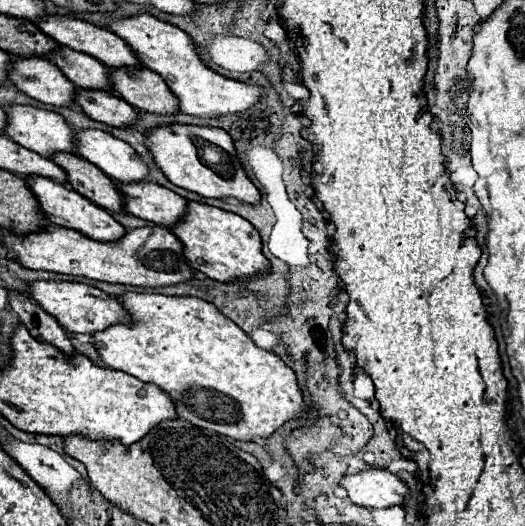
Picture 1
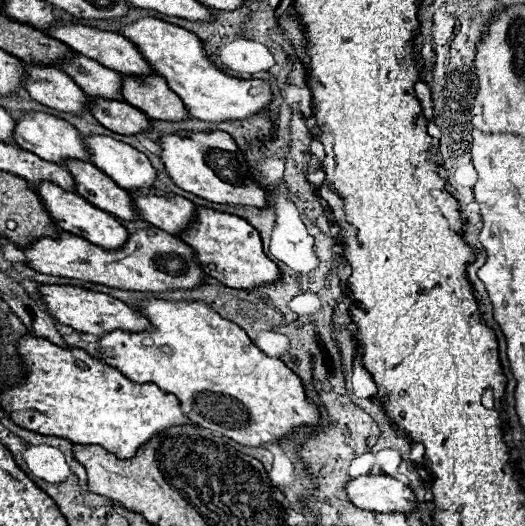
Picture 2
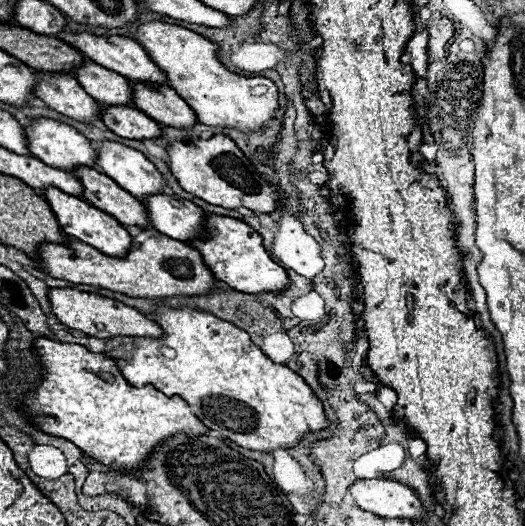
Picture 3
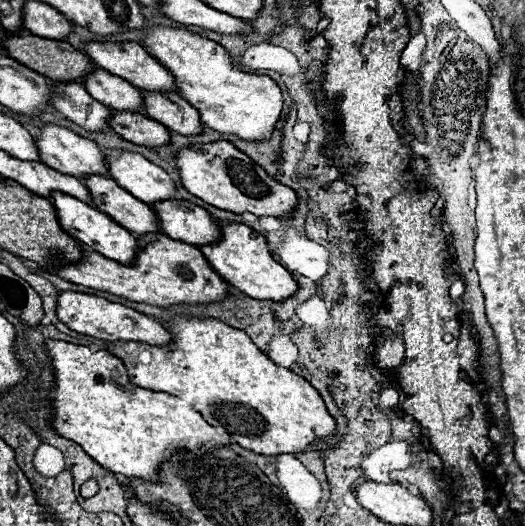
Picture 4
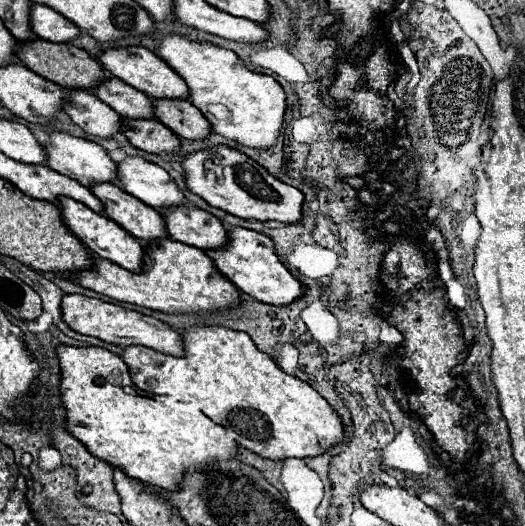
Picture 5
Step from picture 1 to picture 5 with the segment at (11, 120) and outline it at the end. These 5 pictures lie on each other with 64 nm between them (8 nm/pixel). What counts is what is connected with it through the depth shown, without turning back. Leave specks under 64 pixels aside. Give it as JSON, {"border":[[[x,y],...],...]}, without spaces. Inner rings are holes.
{"border":[[[54,132],[50,134],[50,142],[44,144],[46,152],[48,152],[48,166],[64,176],[70,176],[74,180],[78,180],[84,186],[92,186],[92,184],[100,184],[100,182],[112,182],[118,184],[118,176],[116,176],[116,162],[108,156],[108,152],[88,140],[64,134],[64,132]]]}

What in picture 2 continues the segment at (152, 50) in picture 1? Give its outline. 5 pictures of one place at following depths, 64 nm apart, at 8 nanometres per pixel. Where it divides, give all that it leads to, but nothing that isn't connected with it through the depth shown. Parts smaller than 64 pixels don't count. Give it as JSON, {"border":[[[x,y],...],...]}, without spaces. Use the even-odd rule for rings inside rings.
{"border":[[[142,18],[130,26],[124,26],[122,36],[138,46],[148,64],[168,82],[168,86],[182,98],[192,118],[204,122],[248,120],[260,110],[266,110],[272,102],[272,88],[264,80],[240,80],[224,74],[216,68],[204,52],[202,40],[192,32],[172,26],[156,18]]]}

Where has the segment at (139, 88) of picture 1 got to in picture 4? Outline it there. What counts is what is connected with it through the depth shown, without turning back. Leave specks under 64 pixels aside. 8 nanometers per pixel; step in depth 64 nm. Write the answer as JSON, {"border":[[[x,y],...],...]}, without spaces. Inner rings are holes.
{"border":[[[142,92],[146,114],[164,124],[168,130],[174,130],[182,136],[196,136],[202,134],[204,124],[196,108],[192,108],[178,92]]]}

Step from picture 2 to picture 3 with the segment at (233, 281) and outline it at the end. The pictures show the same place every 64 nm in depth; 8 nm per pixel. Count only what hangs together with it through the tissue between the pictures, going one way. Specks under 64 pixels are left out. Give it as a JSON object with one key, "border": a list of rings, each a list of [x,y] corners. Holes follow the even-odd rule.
{"border":[[[208,214],[206,230],[208,230],[206,238],[192,240],[190,244],[202,254],[206,266],[212,270],[212,274],[220,282],[226,282],[230,288],[236,288],[238,292],[248,292],[248,294],[288,290],[290,280],[286,270],[268,256],[268,252],[262,246],[262,236],[256,230],[252,230],[248,224],[236,218]]]}

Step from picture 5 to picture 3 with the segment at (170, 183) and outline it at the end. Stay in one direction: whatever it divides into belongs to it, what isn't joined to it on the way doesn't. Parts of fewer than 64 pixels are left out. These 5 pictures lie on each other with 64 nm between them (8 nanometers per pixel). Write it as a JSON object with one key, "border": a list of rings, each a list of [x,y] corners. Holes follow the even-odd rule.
{"border":[[[100,142],[96,150],[102,172],[132,196],[148,198],[164,192],[166,178],[142,152],[118,142]]]}

